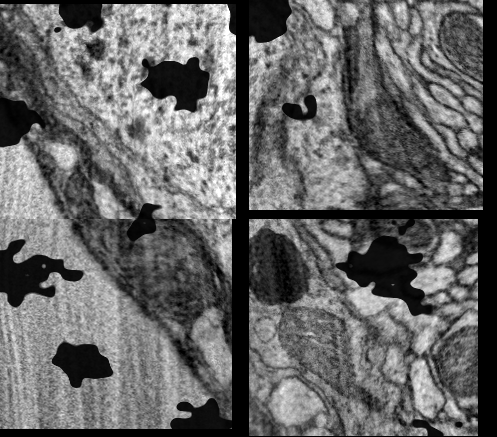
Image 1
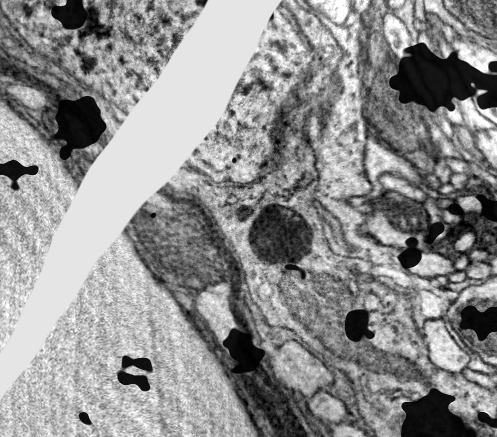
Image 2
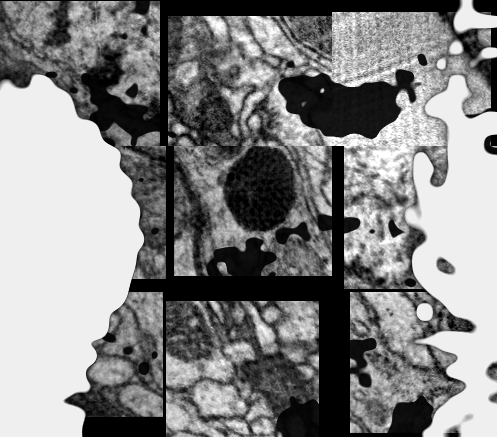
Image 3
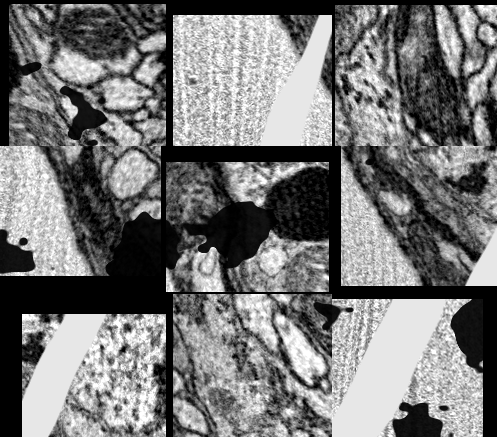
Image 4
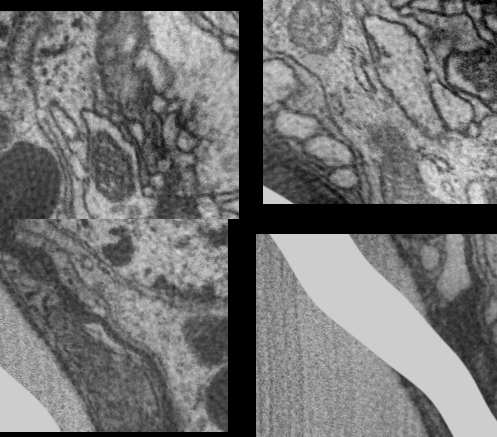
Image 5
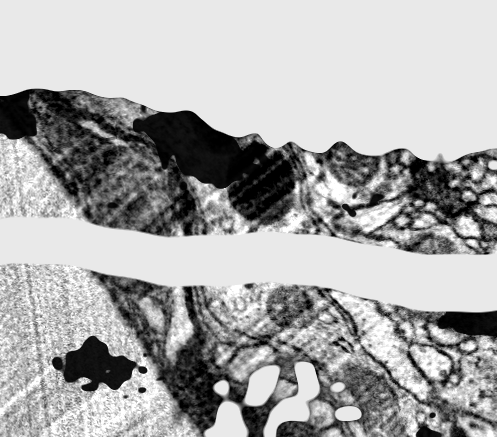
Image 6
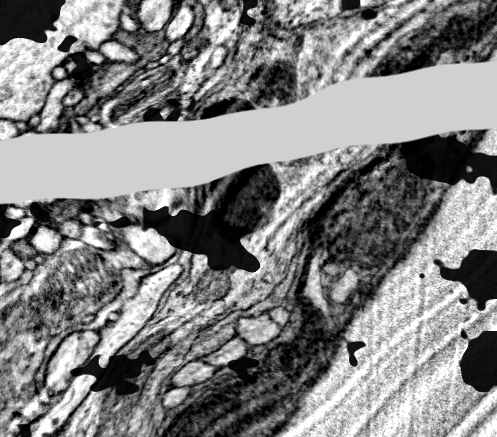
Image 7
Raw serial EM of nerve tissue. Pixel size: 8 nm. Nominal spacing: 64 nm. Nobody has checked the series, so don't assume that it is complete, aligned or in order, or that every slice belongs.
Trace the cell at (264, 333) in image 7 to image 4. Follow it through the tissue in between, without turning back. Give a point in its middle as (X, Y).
(129, 176)

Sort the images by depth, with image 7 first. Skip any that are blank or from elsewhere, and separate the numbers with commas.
7, 6, 5, 3, 4, 1, 2

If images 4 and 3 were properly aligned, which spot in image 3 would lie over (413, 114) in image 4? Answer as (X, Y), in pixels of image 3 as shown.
(190, 123)

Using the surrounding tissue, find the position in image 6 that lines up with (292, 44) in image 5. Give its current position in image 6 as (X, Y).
(274, 326)

